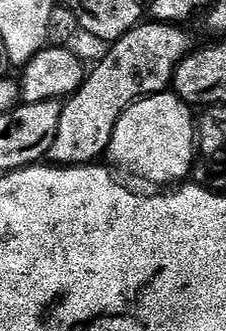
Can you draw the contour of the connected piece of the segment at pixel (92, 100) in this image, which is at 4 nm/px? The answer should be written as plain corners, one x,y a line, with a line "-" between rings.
142,22
137,24
130,32
127,34
123,34
119,37
118,40
112,41
108,45
109,48
105,52
105,57
102,58
101,61
98,62
97,65
90,67
88,69
87,75
85,77
85,81
81,83
79,86
79,90
74,94
74,96
68,97
61,104
61,117
59,118
59,134
55,134
55,142
51,142
51,150
48,154
48,159
52,161
54,165
57,166
72,166
74,164
96,164
100,161
102,157
106,155
109,151
109,143
111,142
111,138
113,137
113,131
115,130
115,126
119,122
119,118
124,116
125,111
132,106
135,101
141,99
143,96
154,96
157,92
164,92
166,89
172,85
173,82
173,72
179,66
179,62
183,62
183,58
189,55
191,51
191,45
189,45
189,36
184,32
184,27
178,26
173,22

